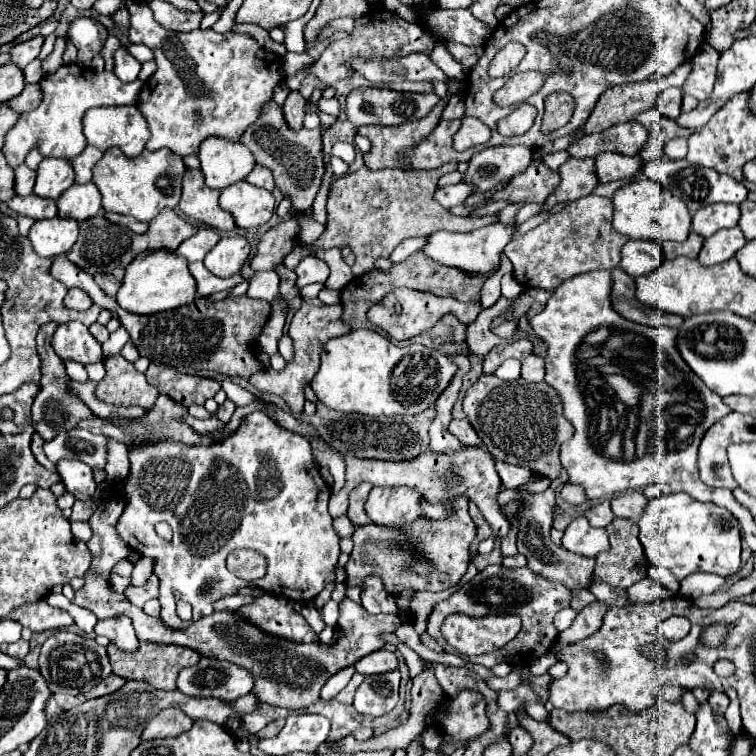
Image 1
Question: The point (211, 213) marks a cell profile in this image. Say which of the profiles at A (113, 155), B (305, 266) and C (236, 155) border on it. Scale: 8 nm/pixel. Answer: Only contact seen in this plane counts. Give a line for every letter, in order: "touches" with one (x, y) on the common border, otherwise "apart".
A: touches (181, 189)
B: apart
C: touches (206, 183)

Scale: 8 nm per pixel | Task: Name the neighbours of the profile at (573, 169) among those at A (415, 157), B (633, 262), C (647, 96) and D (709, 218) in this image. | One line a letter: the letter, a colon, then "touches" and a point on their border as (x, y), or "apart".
A: apart
B: apart
C: apart
D: apart

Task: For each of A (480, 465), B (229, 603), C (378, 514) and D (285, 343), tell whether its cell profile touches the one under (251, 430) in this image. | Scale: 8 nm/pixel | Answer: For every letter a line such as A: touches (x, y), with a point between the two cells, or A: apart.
A: touches (327, 507)
B: touches (220, 598)
C: apart
D: apart

